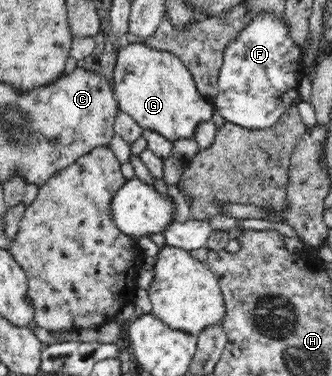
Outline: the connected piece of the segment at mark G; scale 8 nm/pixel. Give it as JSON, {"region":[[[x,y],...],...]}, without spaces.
{"region":[[[130,43],[118,50],[113,71],[113,90],[119,104],[119,110],[130,115],[144,129],[154,130],[168,140],[182,143],[186,138],[192,139],[194,128],[198,122],[212,118],[213,100],[198,93],[190,71],[173,52],[156,50],[144,43]]]}

